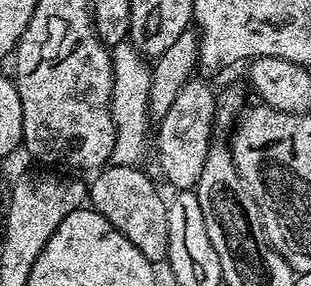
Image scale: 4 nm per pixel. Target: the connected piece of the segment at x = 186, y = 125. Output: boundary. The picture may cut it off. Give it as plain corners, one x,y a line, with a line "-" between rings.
192,78
182,86
172,107
159,120
157,156
159,166
174,191
192,190
208,158
208,148
213,144
211,132
217,118
217,94
205,82

